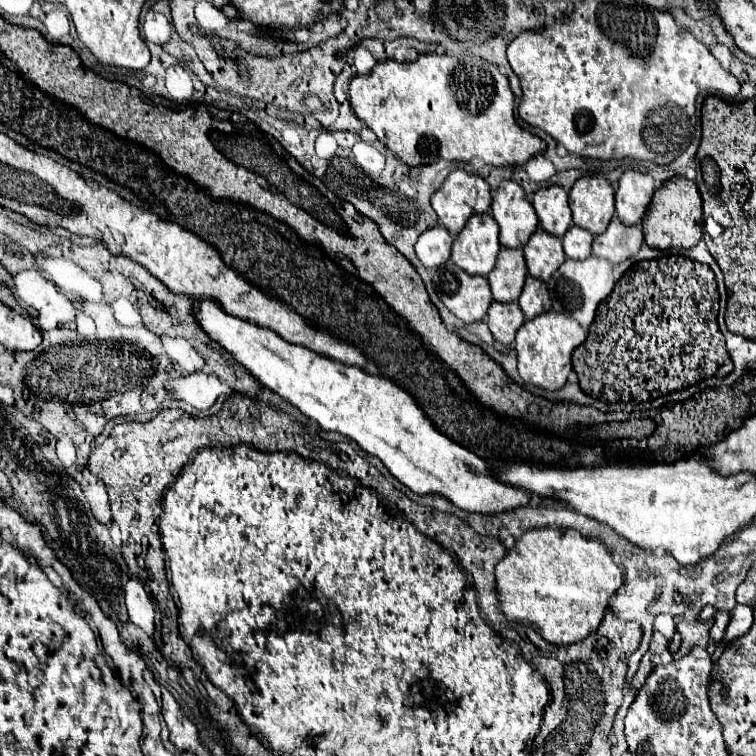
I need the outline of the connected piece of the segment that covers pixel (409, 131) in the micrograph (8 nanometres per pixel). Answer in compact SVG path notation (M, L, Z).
M423 53L415 61L381 61L367 75L351 79L349 103L379 141L409 167L429 165L435 159L469 161L473 157L483 159L487 165L523 165L547 147L545 141L517 125L513 117L515 101L507 77L491 63L475 65L475 57Z

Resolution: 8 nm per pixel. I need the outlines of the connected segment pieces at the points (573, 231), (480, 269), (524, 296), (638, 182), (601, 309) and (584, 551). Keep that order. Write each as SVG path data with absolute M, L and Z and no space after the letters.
M569 227L569 231L561 239L563 251L569 259L585 259L591 255L591 243L593 235L581 227Z
M489 213L471 215L463 231L457 235L451 259L469 275L487 275L499 253L499 227Z
M529 275L517 303L519 303L519 307L527 319L537 317L541 311L548 311L551 308L551 299L545 283L539 279L533 279Z
M625 171L615 191L615 213L625 225L635 225L643 219L645 209L655 193L653 177L641 171Z
M669 255L631 265L611 295L597 307L589 337L573 351L573 369L581 389L601 401L651 401L665 393L695 385L707 375L725 377L733 371L731 357L725 349L723 333L717 325L719 293L713 271L689 257Z
M557 527L525 531L515 547L509 549L503 561L495 567L495 577L499 607L507 615L507 619L517 623L531 623L541 633L541 637L553 645L571 645L595 633L601 625L605 609L609 607L609 597L623 583L621 567L613 561L611 551L601 539L587 539L579 531Z

